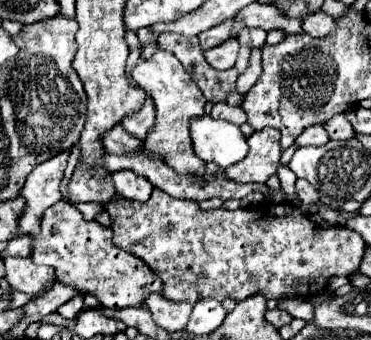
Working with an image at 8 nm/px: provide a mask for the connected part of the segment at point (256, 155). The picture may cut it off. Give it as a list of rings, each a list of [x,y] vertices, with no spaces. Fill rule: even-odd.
[[[263,128],[259,132],[253,132],[253,136],[247,138],[249,142],[249,154],[237,166],[229,166],[225,170],[227,178],[237,182],[261,182],[265,184],[269,176],[277,172],[279,158],[281,158],[281,144],[279,144],[281,132],[275,128]]]

